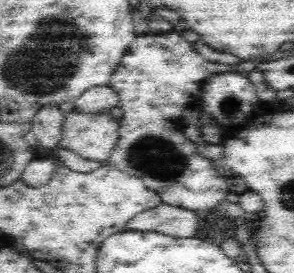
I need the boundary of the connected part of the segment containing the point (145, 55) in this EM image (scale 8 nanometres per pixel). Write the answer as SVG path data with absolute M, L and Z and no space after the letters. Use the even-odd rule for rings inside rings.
M174 31L137 35L108 83L118 94L119 106L124 112L118 120L118 145L109 157L109 164L139 177L166 205L195 213L216 209L229 193L226 178L184 136L182 113L198 104L200 87L206 77L229 71L227 65L204 61Z

